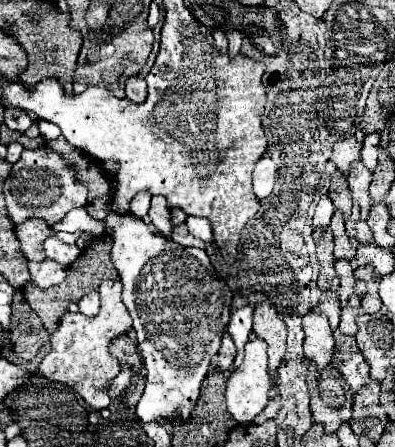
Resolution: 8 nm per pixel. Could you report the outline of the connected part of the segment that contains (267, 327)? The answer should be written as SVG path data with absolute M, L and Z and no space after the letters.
M260 301L254 305L254 333L268 343L268 369L274 381L286 351L286 325L270 301Z

